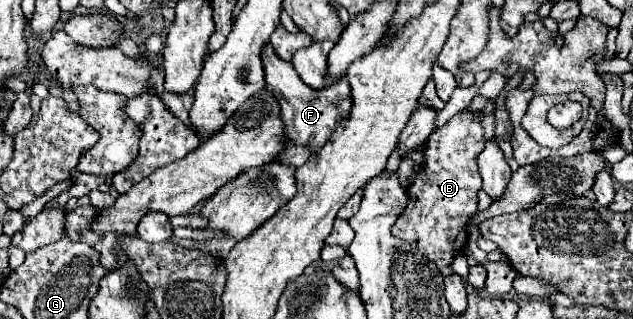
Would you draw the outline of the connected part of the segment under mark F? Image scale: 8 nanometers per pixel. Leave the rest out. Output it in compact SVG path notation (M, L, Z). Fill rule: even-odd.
M266 46L266 50L262 50L262 62L266 70L266 90L272 90L272 94L280 102L280 108L282 108L280 116L286 126L286 134L290 142L302 144L312 152L320 150L324 146L324 138L330 138L330 134L334 132L336 122L340 118L346 118L346 114L350 114L352 102L350 102L350 86L346 78L342 76L336 84L322 90L314 90L302 82L302 78L296 74L290 62L282 62L274 54L272 46Z

